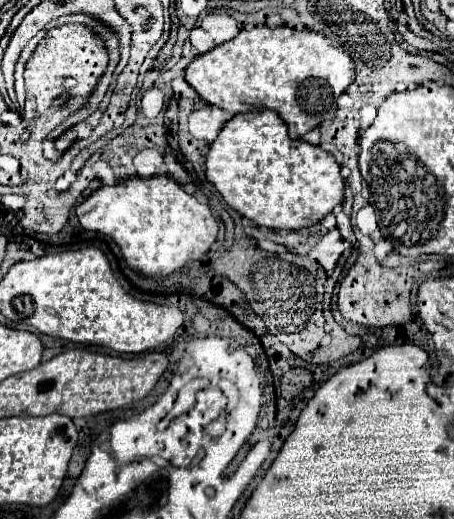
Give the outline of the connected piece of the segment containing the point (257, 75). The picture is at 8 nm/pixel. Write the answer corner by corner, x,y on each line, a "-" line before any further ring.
256,25
254,29
242,29
234,39
214,47
208,53
198,55
186,67
188,85
210,105
228,111
230,115
248,113
254,109
272,109
290,129
290,137
300,139
306,131
318,127
328,121
336,113
336,99
344,93
344,89
354,81
354,61
344,51
340,43
334,39
326,39
320,33
310,29
294,29
294,27
268,27

